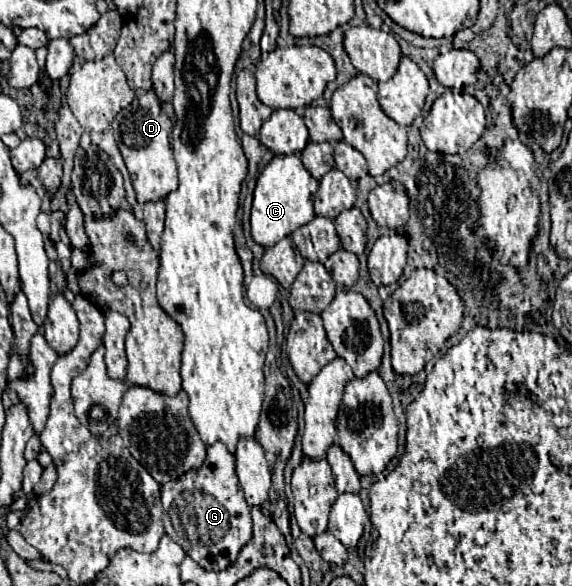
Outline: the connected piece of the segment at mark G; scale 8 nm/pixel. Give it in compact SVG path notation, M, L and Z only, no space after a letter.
M215 442L207 448L207 458L199 470L189 470L179 480L163 484L161 502L167 536L203 570L225 570L225 566L237 560L241 546L253 538L251 508L235 476L235 458L223 442Z

